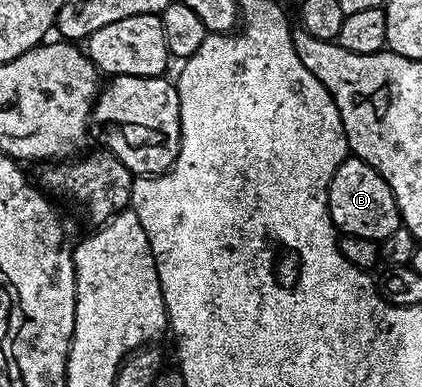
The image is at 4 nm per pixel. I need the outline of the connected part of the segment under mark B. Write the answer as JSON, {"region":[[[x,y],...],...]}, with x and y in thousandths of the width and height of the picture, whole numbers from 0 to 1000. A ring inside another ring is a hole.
{"region":[[[841,401],[818,406],[801,442],[791,442],[791,463],[782,463],[777,550],[808,605],[848,607],[879,623],[910,623],[915,607],[927,607],[953,581],[938,517],[915,463]]]}

